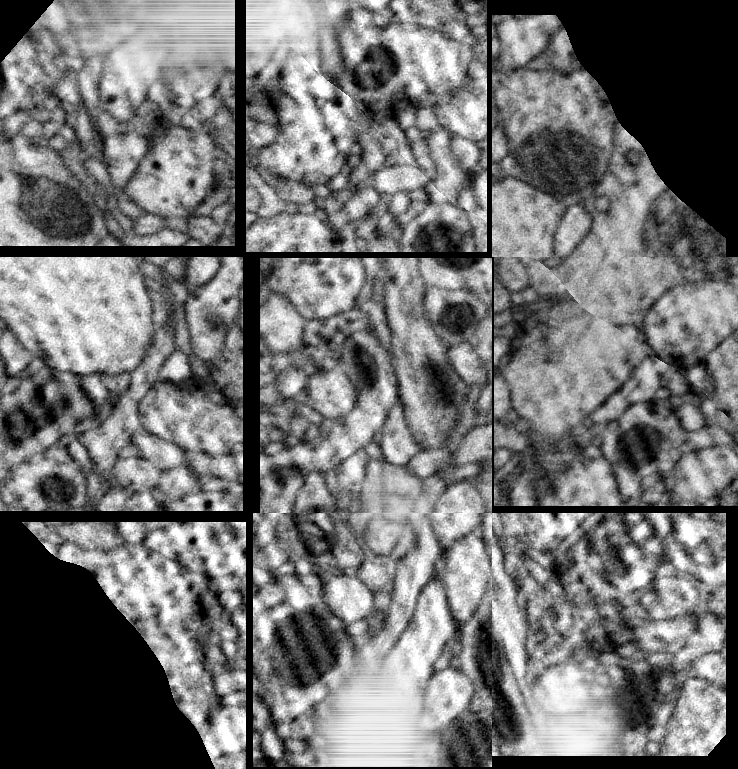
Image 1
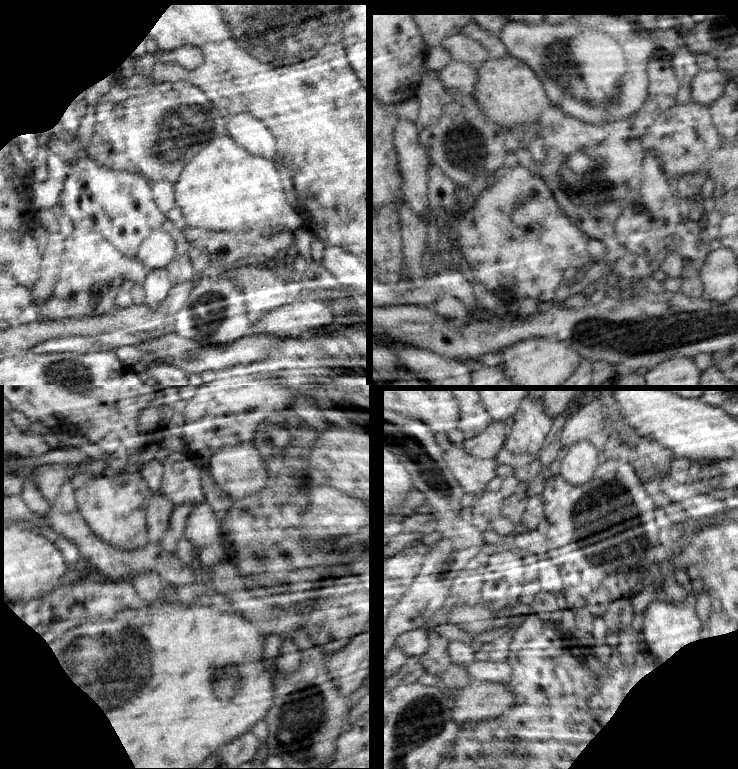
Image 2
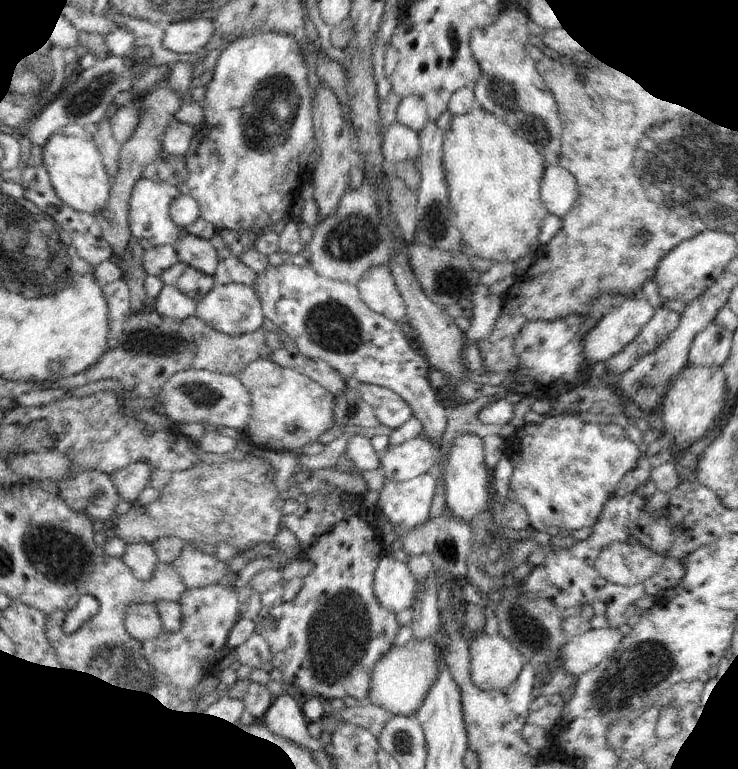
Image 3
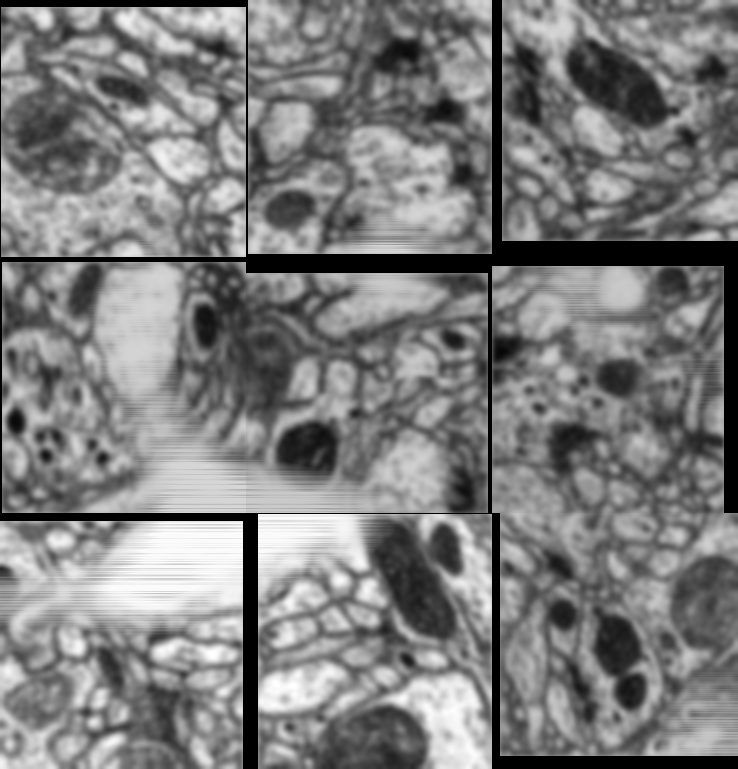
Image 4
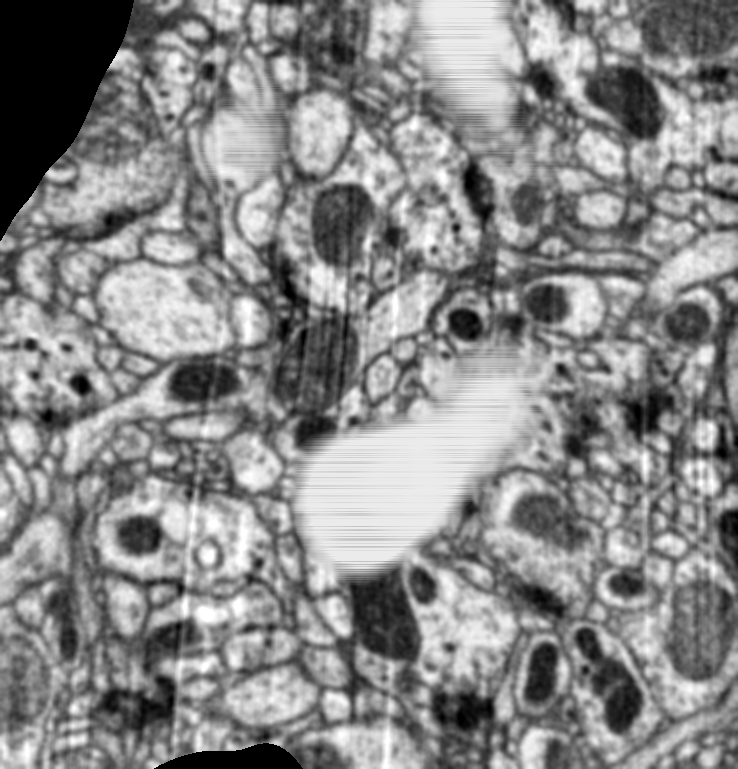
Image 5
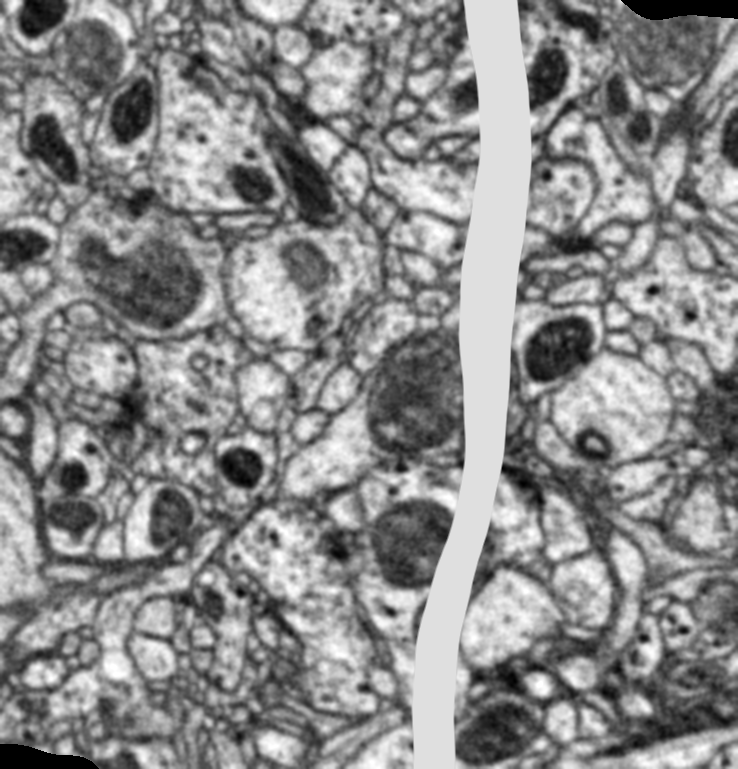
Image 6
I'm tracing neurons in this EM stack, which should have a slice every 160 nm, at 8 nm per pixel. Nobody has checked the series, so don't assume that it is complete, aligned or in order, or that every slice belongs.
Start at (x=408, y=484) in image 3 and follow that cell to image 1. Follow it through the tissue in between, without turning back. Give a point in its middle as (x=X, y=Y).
(x=382, y=535)

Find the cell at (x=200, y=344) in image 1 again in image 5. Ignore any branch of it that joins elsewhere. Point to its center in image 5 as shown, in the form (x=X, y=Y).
(x=190, y=623)

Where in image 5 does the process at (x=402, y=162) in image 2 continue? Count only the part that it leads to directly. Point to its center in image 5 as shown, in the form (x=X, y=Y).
(x=257, y=220)

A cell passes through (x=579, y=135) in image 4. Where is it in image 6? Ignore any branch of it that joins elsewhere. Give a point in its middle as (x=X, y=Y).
(x=157, y=659)

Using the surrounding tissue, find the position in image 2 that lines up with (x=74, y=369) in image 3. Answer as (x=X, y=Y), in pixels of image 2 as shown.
(x=237, y=669)

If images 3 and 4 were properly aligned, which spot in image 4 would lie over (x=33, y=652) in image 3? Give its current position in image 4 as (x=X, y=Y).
(x=694, y=674)

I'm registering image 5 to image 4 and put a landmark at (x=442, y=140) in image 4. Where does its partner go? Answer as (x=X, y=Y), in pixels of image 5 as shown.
(x=461, y=153)

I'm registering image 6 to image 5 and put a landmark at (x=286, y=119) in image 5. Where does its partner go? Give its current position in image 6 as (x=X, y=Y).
(x=532, y=639)

